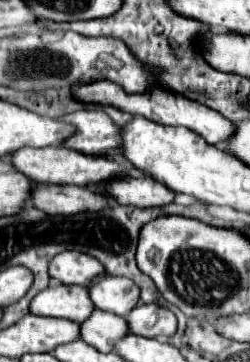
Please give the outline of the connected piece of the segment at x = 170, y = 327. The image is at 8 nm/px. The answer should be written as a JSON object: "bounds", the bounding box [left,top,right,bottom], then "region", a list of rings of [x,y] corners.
{"bounds":[128,304,178,344],"region":[[[138,304],[128,316],[128,326],[136,336],[154,338],[168,344],[171,344],[170,336],[178,330],[176,316],[158,304]]]}

